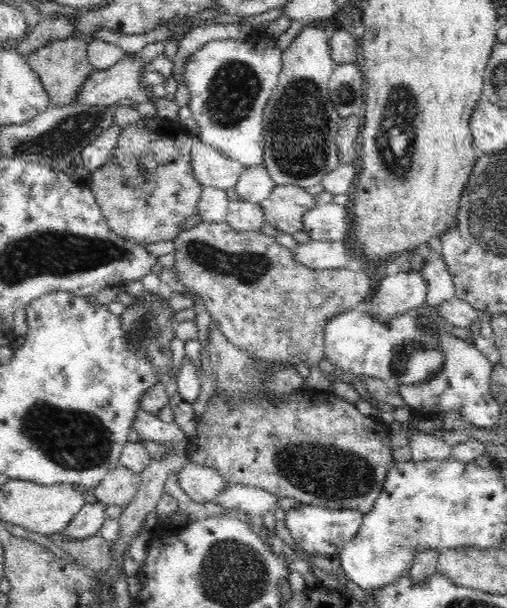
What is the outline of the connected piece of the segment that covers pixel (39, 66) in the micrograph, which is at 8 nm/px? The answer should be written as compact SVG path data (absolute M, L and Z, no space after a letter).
M75 36L64 40L47 42L47 45L38 47L26 59L33 71L41 78L42 84L49 96L49 108L76 104L75 98L82 83L91 72L97 70L89 63L87 57L87 41L76 39Z

